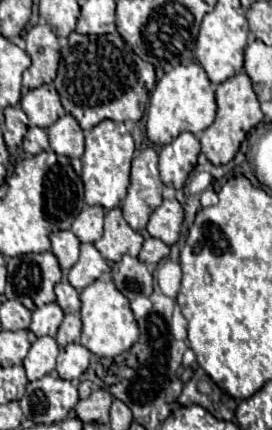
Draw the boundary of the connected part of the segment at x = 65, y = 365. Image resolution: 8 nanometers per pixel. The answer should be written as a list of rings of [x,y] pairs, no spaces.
[[[72,342],[60,348],[58,366],[56,366],[58,376],[64,380],[78,380],[90,366],[90,358],[92,358],[92,352],[78,342]]]

